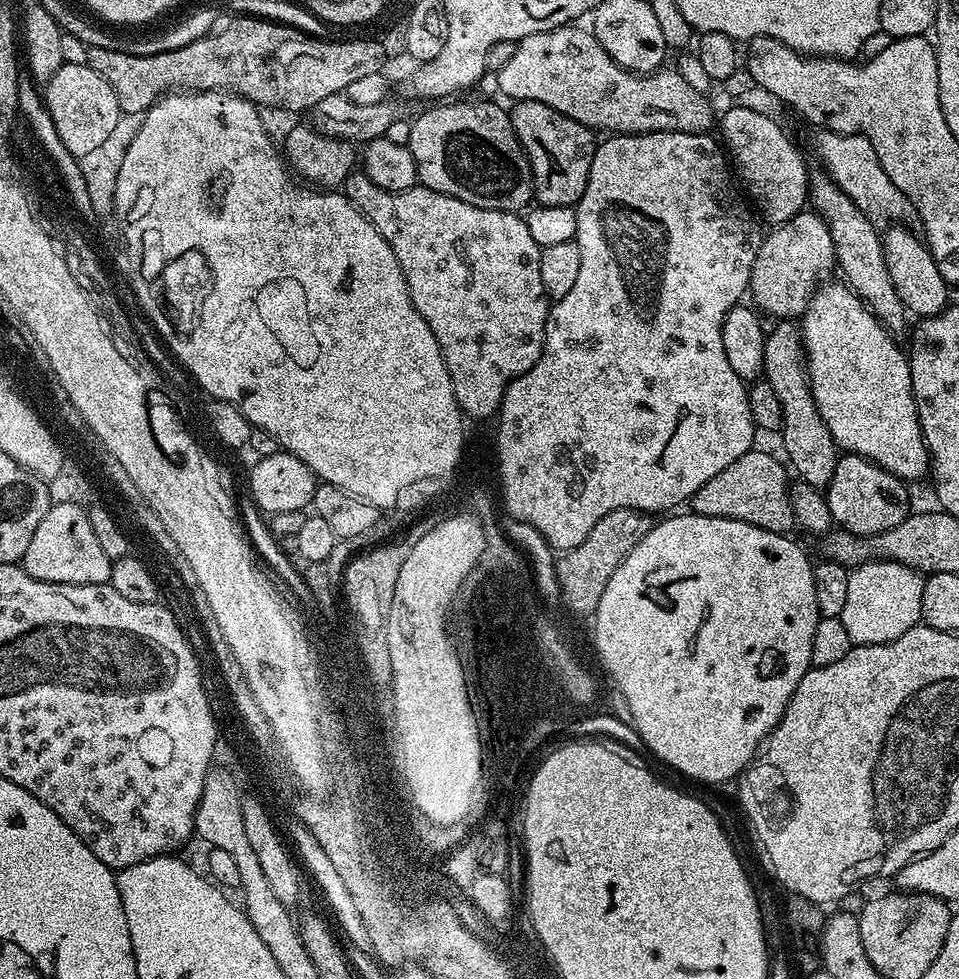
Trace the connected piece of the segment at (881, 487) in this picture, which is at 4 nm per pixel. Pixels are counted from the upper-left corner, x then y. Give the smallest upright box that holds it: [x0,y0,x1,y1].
[826,454,910,536]

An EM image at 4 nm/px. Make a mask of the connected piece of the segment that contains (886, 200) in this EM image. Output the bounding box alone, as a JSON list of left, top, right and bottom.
[816,130,913,220]

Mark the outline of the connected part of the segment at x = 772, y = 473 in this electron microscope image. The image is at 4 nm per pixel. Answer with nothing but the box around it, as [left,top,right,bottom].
[691,450,797,533]

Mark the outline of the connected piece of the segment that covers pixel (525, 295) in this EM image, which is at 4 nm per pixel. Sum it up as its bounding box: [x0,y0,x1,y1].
[342,170,550,421]

